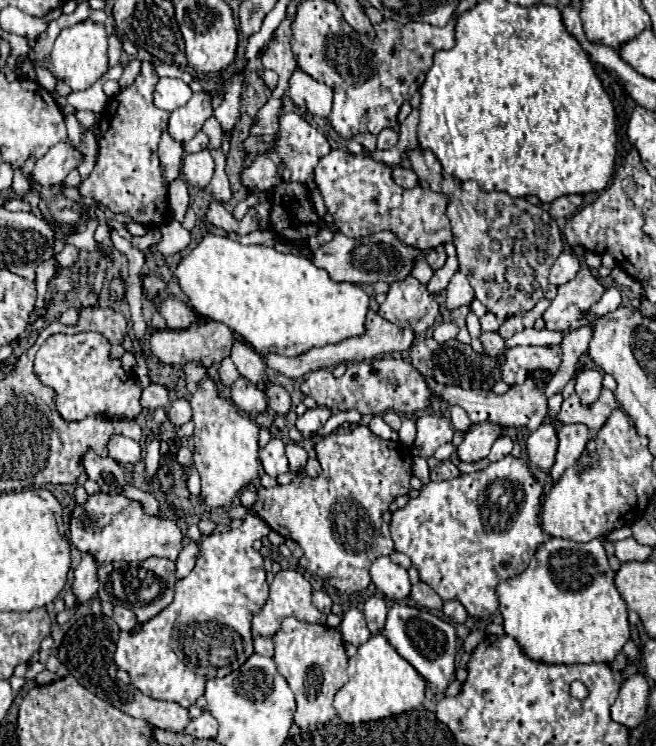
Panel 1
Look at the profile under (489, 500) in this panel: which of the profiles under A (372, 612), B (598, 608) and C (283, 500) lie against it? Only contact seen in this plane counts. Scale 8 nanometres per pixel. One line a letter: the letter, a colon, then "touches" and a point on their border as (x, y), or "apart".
A: apart
B: touches (516, 575)
C: touches (391, 537)

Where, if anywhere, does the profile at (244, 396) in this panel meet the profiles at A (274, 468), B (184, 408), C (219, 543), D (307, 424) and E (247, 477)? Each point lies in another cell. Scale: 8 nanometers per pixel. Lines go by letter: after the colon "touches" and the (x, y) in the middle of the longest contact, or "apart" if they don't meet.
A: apart
B: apart
C: apart
D: apart
E: touches (241, 410)

